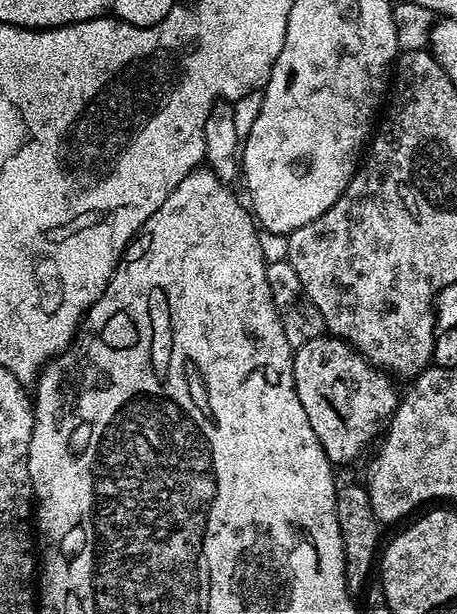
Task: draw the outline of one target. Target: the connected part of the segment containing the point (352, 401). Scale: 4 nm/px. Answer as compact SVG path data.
M329 333L316 337L316 341L308 341L308 345L297 348L292 355L292 386L298 394L298 403L304 405L306 419L320 441L323 456L334 465L352 462L374 438L377 440L385 432L400 402L400 391L394 388L393 382L387 372L371 367L358 350Z

